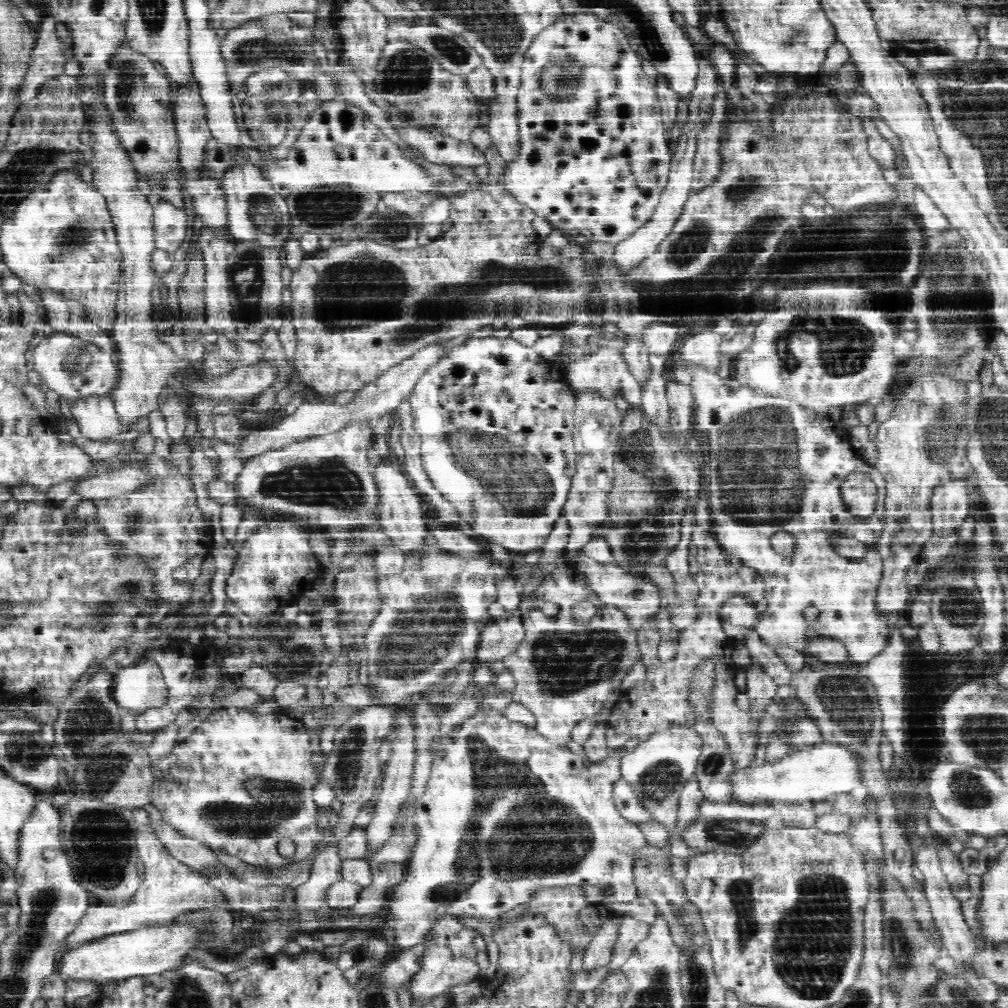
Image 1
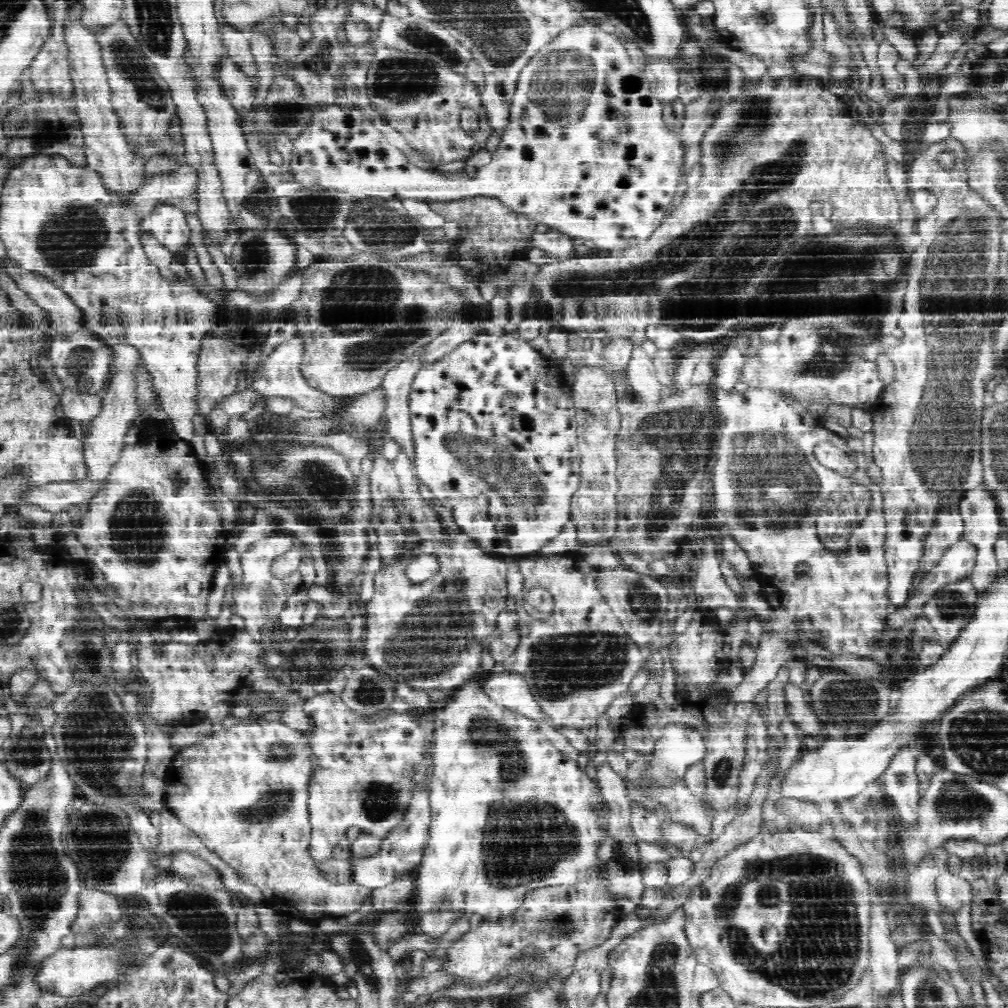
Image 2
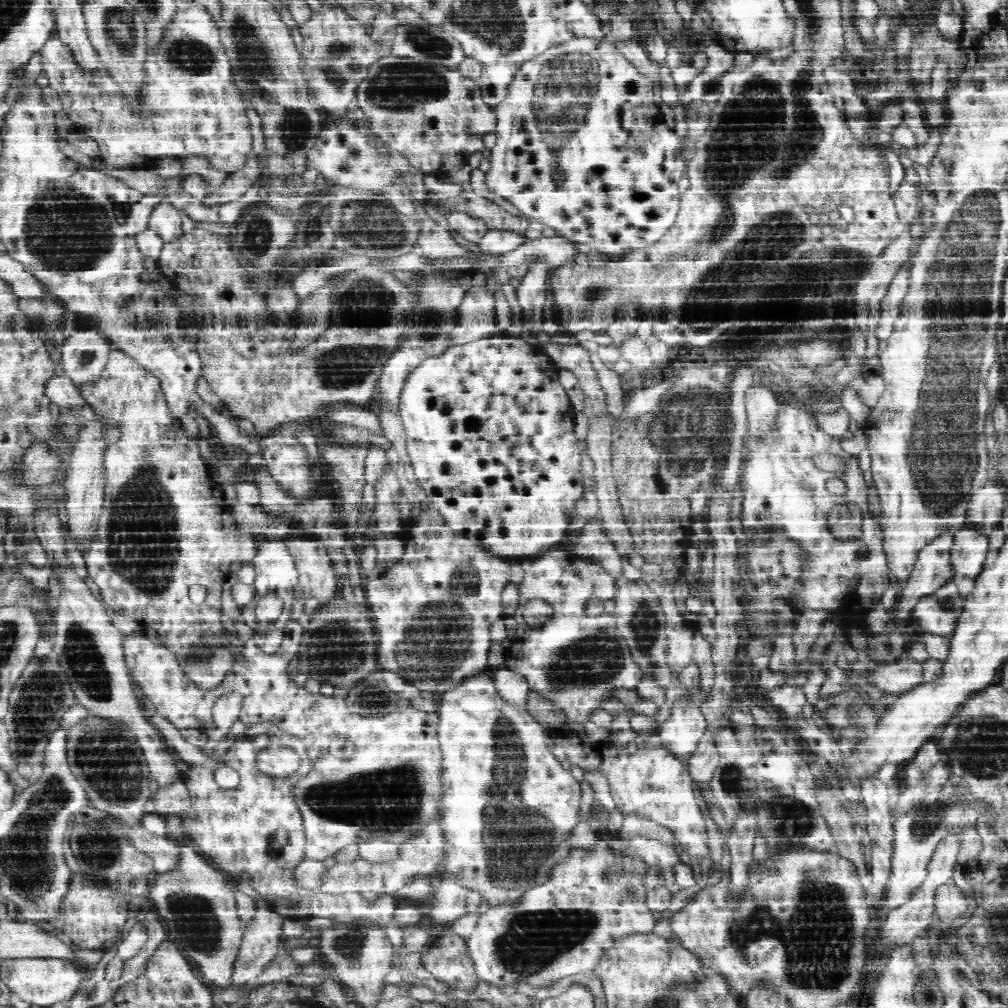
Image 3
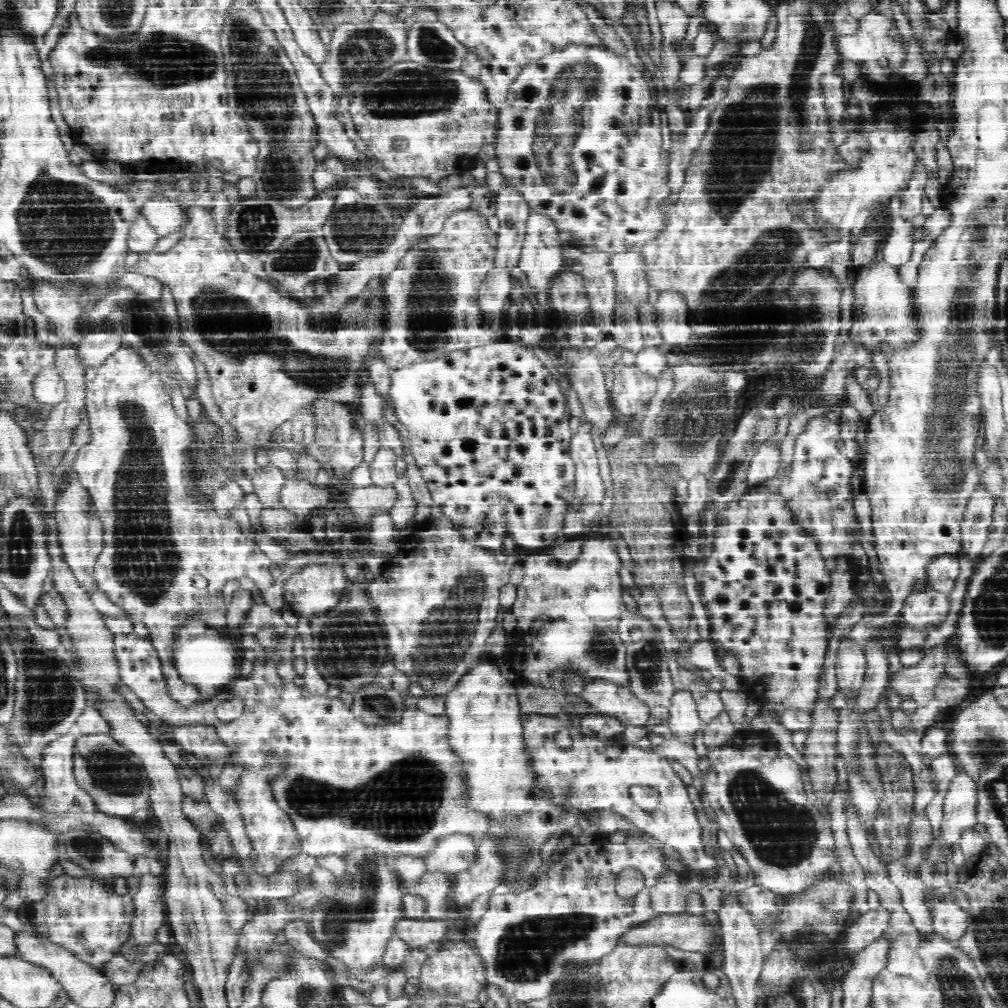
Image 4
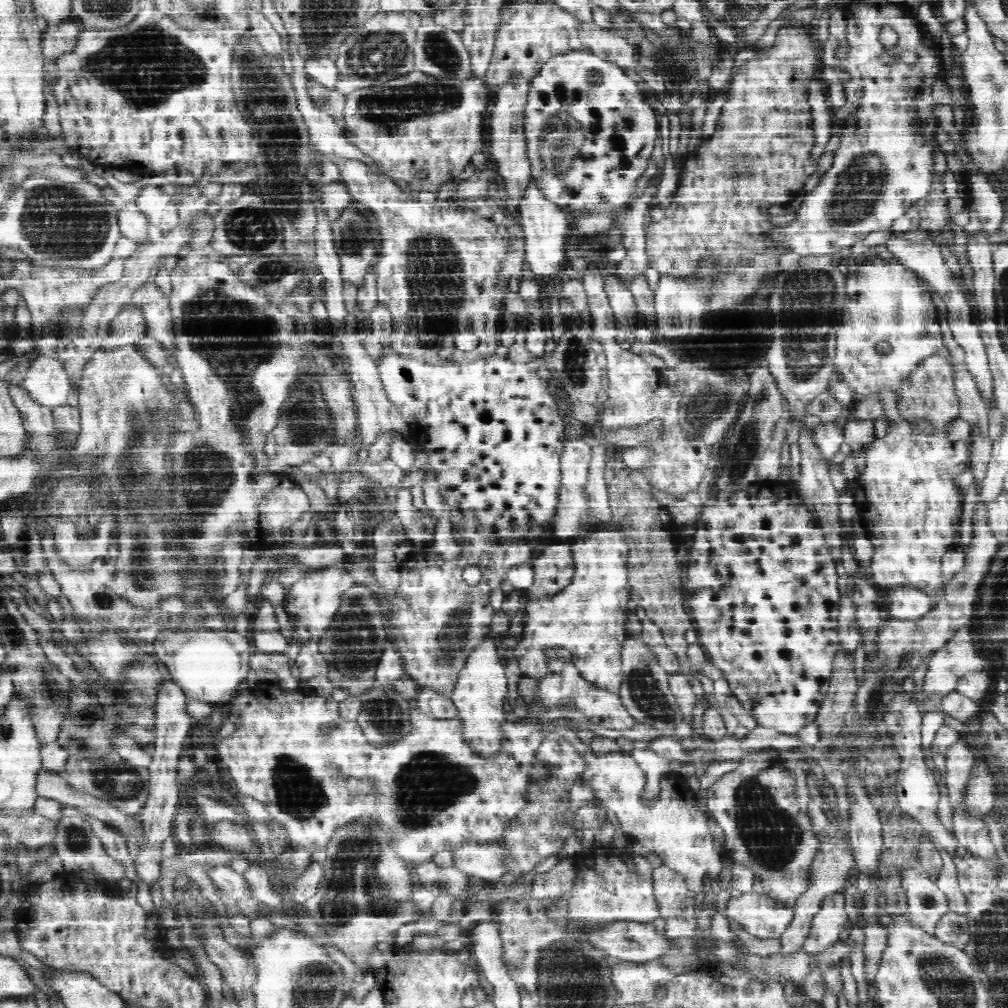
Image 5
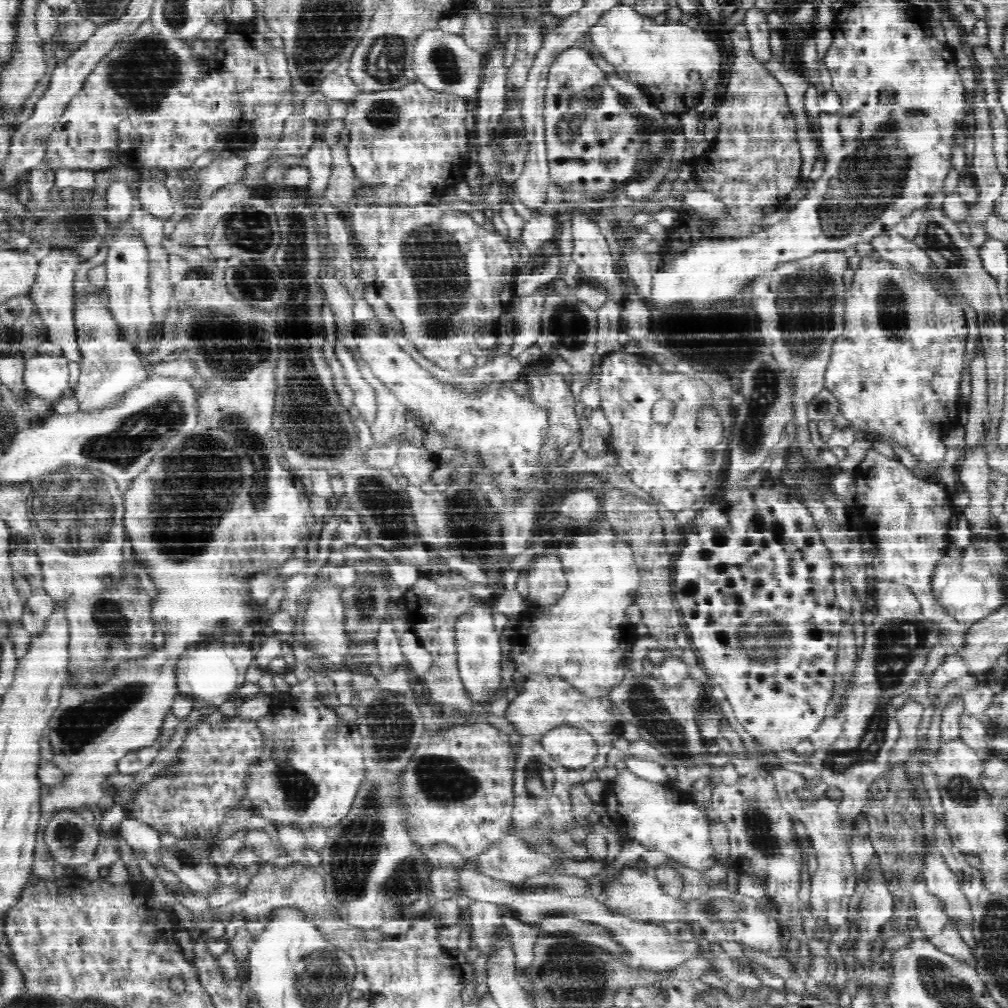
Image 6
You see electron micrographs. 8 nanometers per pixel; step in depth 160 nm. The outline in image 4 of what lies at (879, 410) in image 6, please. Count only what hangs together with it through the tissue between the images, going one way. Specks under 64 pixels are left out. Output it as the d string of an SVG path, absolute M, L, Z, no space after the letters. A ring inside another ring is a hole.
M880 261L870 266L861 267L862 274L857 276L853 282L853 292L856 294L856 302L854 302L854 328L852 328L852 334L849 336L856 336L858 340L861 340L862 344L865 344L871 349L882 349L886 354L893 345L904 344L906 340L912 340L912 294L910 290L904 286L904 283L898 278L896 270L888 264L882 264Z

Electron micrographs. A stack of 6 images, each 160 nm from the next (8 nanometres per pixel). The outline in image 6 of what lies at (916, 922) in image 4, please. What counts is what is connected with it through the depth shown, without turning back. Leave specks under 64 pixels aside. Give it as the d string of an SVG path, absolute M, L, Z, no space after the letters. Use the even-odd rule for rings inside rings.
M920 883L914 885L910 892L914 911L916 910L917 929L930 939L942 931L942 928L950 921L945 907L945 902L935 894L926 890Z

